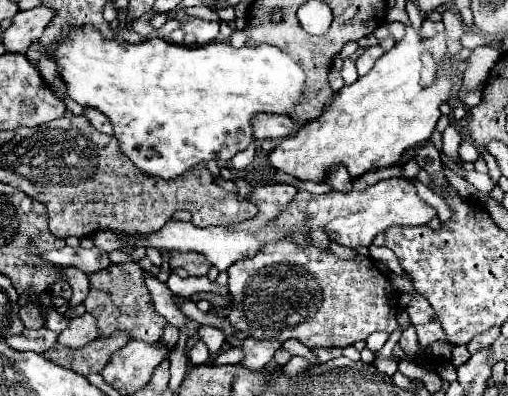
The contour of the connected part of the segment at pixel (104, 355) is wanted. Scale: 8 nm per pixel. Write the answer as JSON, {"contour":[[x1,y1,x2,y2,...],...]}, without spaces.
{"contour":[[113,334,109,338,103,338,103,340,93,340,89,344,85,344,83,348,65,348,61,346,59,342,55,342,45,358,55,362,57,366,63,366,67,370,73,370,81,376,89,376,91,372,101,372,105,368,105,364,109,362,111,354,115,350,119,350,121,346,125,346,129,340,129,334]]}

